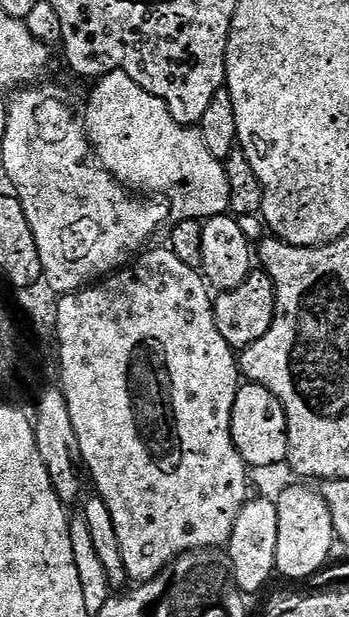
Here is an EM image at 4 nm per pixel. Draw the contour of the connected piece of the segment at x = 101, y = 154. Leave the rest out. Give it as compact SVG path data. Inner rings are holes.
M125 71L106 73L92 85L85 128L104 169L128 190L144 189L144 194L168 197L170 212L179 219L221 217L230 210L229 179L225 179L223 162L213 159L198 128L179 125L169 115L169 107L157 95L149 95L145 87L137 87Z

